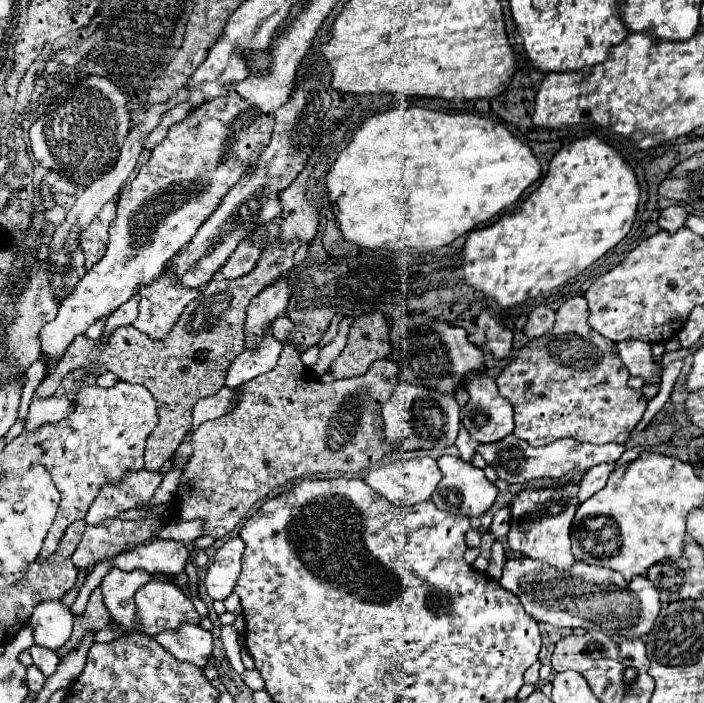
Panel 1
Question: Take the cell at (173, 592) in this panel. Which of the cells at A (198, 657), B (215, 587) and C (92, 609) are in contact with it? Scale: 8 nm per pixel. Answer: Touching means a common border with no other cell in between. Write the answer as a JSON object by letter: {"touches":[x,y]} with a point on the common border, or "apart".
{"A":{"touches":[176,630]},"B":"apart","C":"apart"}

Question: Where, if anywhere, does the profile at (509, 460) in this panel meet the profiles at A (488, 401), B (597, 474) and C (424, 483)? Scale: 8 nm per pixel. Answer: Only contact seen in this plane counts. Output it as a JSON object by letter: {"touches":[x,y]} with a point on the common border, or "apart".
{"A":{"touches":[496,441]},"B":{"touches":[599,464]},"C":"apart"}

